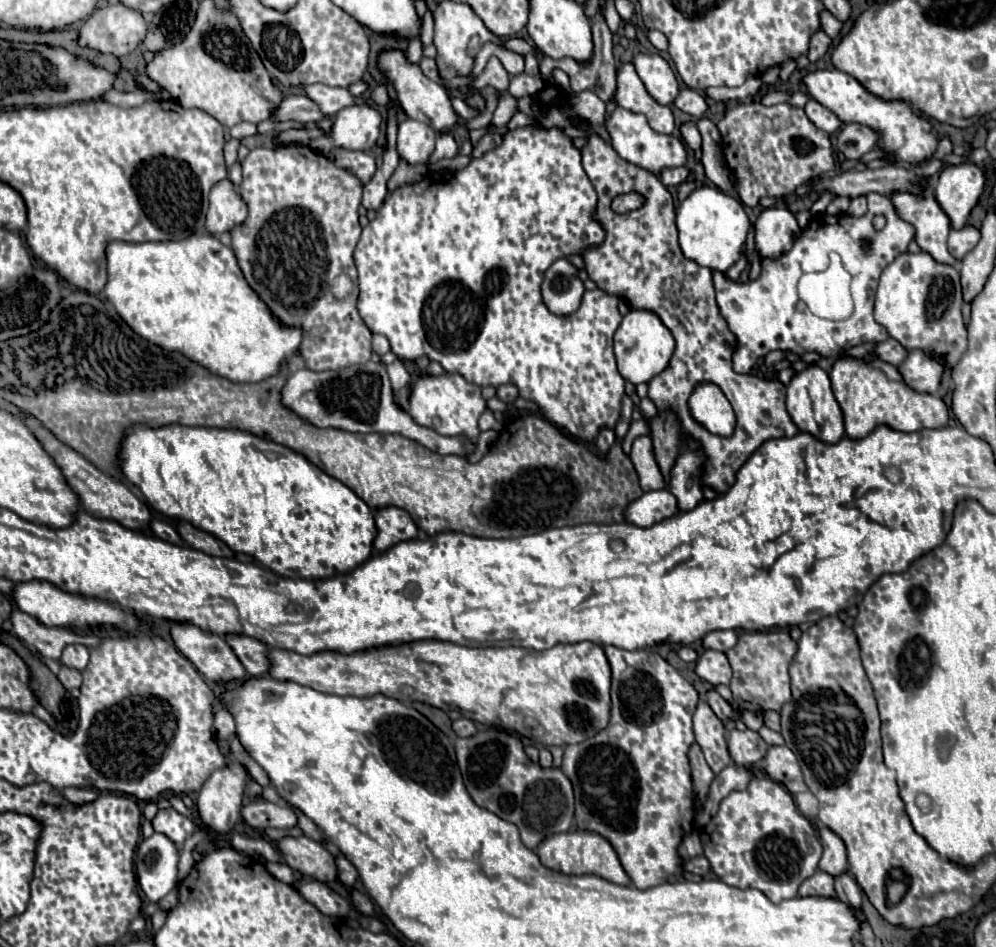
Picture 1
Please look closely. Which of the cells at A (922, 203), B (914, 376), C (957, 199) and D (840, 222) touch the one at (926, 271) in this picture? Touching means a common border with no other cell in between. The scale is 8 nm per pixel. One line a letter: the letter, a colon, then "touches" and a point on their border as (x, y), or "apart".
A: touches (938, 261)
B: touches (936, 360)
C: apart
D: touches (875, 294)

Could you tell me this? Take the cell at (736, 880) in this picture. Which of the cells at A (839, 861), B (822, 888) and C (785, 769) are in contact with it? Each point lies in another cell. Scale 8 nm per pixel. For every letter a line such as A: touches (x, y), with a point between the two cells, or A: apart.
A: touches (822, 847)
B: touches (804, 881)
C: touches (779, 783)

